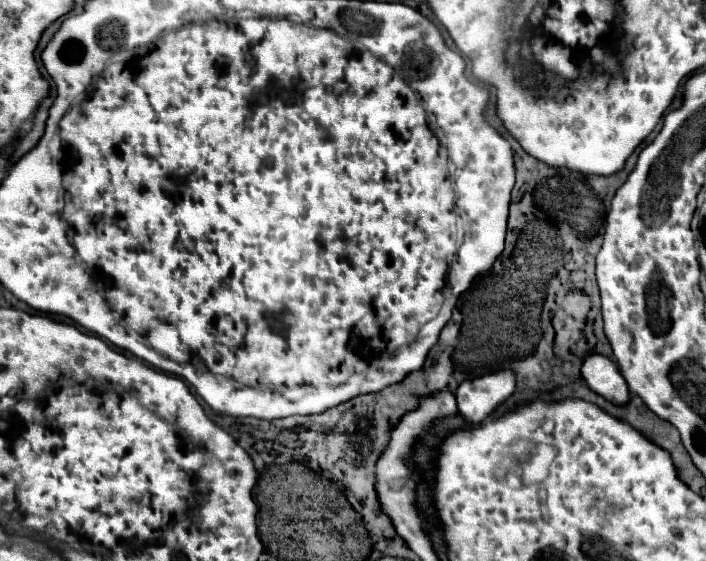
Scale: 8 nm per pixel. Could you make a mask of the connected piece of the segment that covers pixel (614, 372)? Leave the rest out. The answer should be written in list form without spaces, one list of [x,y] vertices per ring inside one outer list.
[[[587,356],[585,364],[581,366],[581,376],[591,390],[615,404],[625,404],[629,400],[627,382],[611,358]]]

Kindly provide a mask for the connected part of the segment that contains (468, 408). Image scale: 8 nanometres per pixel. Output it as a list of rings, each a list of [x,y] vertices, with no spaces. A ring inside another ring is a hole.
[[[501,368],[491,374],[483,374],[473,380],[465,380],[457,390],[459,414],[469,422],[479,424],[483,418],[493,414],[499,404],[503,404],[515,392],[513,370]]]

